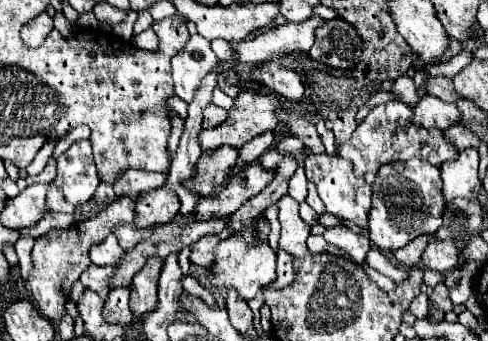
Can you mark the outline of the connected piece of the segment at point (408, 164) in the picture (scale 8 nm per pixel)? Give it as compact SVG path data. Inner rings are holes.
M420 159L388 163L376 173L372 209L368 217L370 241L382 251L396 251L420 235L432 235L442 225L444 197L440 171Z

